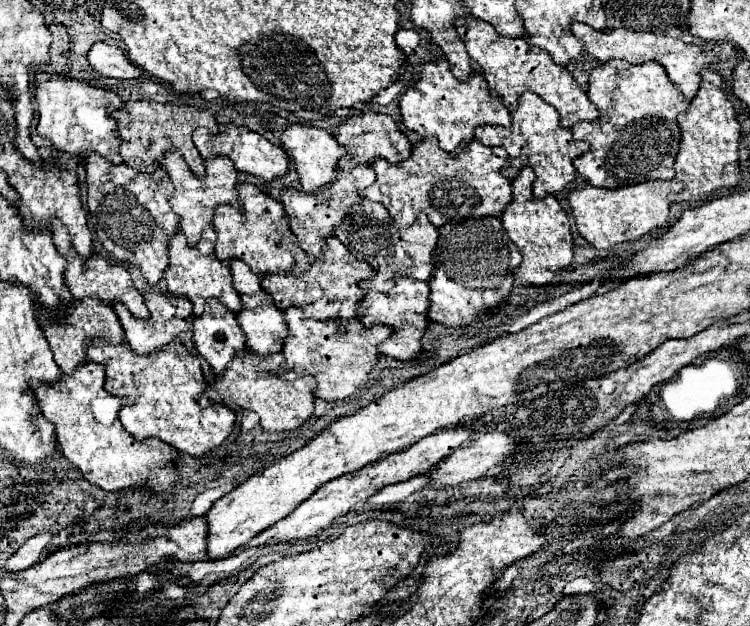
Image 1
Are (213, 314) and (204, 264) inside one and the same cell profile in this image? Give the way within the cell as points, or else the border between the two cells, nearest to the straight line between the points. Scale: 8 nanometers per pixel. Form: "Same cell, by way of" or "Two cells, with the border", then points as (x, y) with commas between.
Two cells, with the border (195, 317), (200, 317), (204, 313), (204, 304), (209, 299), (216, 299), (217, 303), (228, 308), (233, 315), (236, 315)

